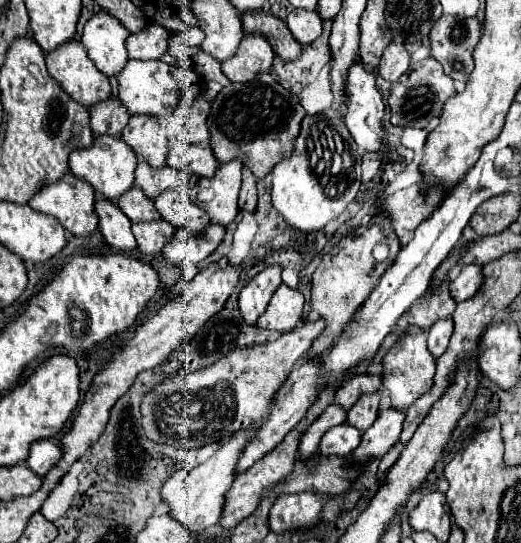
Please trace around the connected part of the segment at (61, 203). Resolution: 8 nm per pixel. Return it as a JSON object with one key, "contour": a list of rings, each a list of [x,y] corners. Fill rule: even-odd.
{"contour":[[[67,172],[57,184],[41,188],[29,206],[37,212],[55,216],[71,234],[91,234],[99,218],[95,214],[95,192],[83,180]]]}

